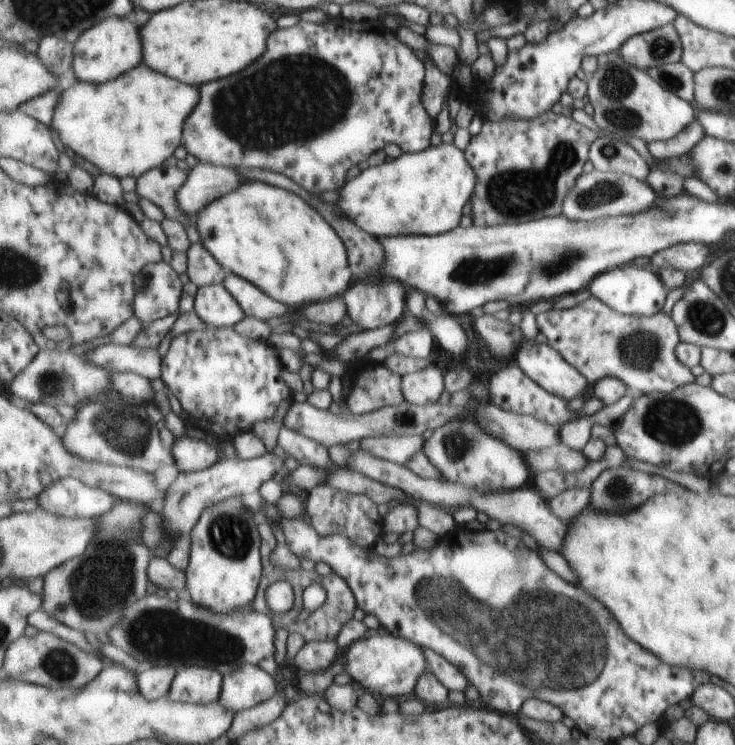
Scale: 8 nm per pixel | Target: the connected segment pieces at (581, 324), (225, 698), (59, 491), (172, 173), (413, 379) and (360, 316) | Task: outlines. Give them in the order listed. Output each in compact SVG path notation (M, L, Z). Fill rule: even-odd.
M590 296L571 308L549 309L534 318L546 343L578 369L589 386L605 376L613 376L619 378L625 388L649 395L667 394L687 382L694 382L689 367L677 360L675 350L680 335L671 315L659 311L653 316L625 316Z
M241 664L233 672L222 676L223 690L217 702L229 712L251 708L276 694L273 678L257 665Z
M67 477L53 483L37 498L39 507L65 518L97 518L117 506L121 498L101 488L83 486L77 478Z
M159 166L137 179L135 191L163 210L167 218L189 224L189 217L177 204L177 192L184 186L188 171L176 166Z
M430 364L417 372L401 376L399 392L407 404L417 406L433 404L444 392L439 369Z
M377 279L379 282L355 282L349 292L345 292L343 302L347 308L347 318L351 324L358 325L362 330L376 329L395 322L405 309L405 292L407 287L399 281Z

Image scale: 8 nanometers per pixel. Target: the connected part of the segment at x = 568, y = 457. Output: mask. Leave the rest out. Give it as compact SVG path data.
M552 444L547 448L523 452L528 461L529 472L536 475L538 472L555 471L563 474L581 472L587 464L587 458L581 451L575 452L563 444Z

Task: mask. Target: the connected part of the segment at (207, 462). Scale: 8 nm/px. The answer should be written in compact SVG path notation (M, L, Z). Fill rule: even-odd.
M179 436L174 438L172 453L177 461L177 472L199 472L209 468L218 461L219 450L204 442L204 440Z

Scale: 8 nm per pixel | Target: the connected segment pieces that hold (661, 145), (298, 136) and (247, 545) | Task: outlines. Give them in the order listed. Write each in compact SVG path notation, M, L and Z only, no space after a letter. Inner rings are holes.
M693 120L679 135L675 135L669 140L647 143L647 148L649 154L657 160L673 160L694 148L703 136L701 124L697 120Z
M343 17L330 18L323 24L311 24L311 22L297 22L289 28L279 28L269 36L269 52L253 64L253 68L245 68L245 72L237 72L237 76L227 76L225 80L217 80L213 84L205 84L201 88L201 98L193 108L191 114L185 119L184 148L187 154L195 157L199 163L211 163L223 166L255 166L259 170L271 168L271 172L279 172L299 184L303 190L307 188L313 194L321 194L327 190L337 190L345 184L347 170L353 168L359 162L365 162L369 154L375 150L381 150L387 144L395 144L401 148L401 152L412 153L424 151L429 146L429 136L434 126L434 121L427 114L421 104L421 88L423 88L423 64L419 58L413 56L413 52L403 46L393 34L387 34L392 30L383 28L376 19L363 19L362 21L347 22ZM337 74L339 74L339 118L337 118Z
M239 496L211 504L196 518L188 536L189 552L185 572L185 588L193 604L213 608L213 612L234 612L247 606L256 596L259 572L259 518L243 504Z

